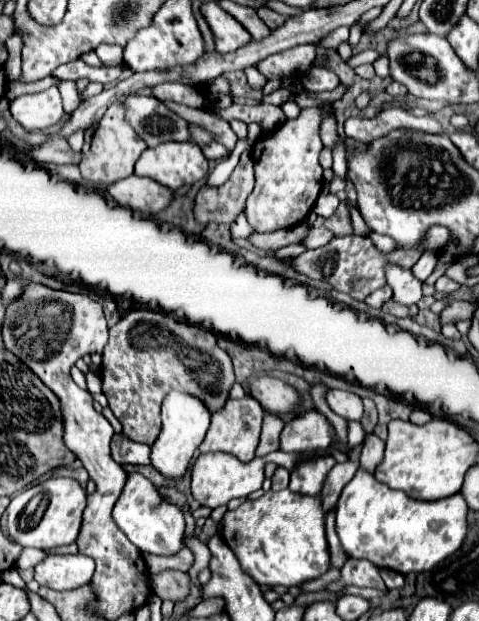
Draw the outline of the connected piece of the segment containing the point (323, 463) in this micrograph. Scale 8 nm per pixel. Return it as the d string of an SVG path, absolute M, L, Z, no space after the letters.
M315 409L303 413L299 417L293 417L293 419L289 419L285 423L285 429L281 433L281 445L279 445L279 449L285 451L285 453L297 453L297 455L301 455L301 461L291 471L291 483L289 483L291 491L305 493L305 495L319 495L321 493L325 475L337 463L333 457L321 455L321 451L325 451L329 447L333 435L335 435L335 431L333 431L331 423L325 419L325 415L321 415Z

